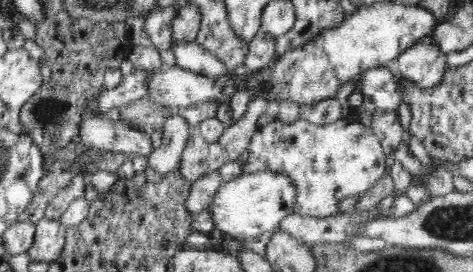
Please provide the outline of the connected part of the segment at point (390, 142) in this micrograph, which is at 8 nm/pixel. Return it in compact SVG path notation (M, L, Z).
M398 109L380 110L373 113L371 130L380 140L386 155L392 155L402 143L402 126L398 118Z

